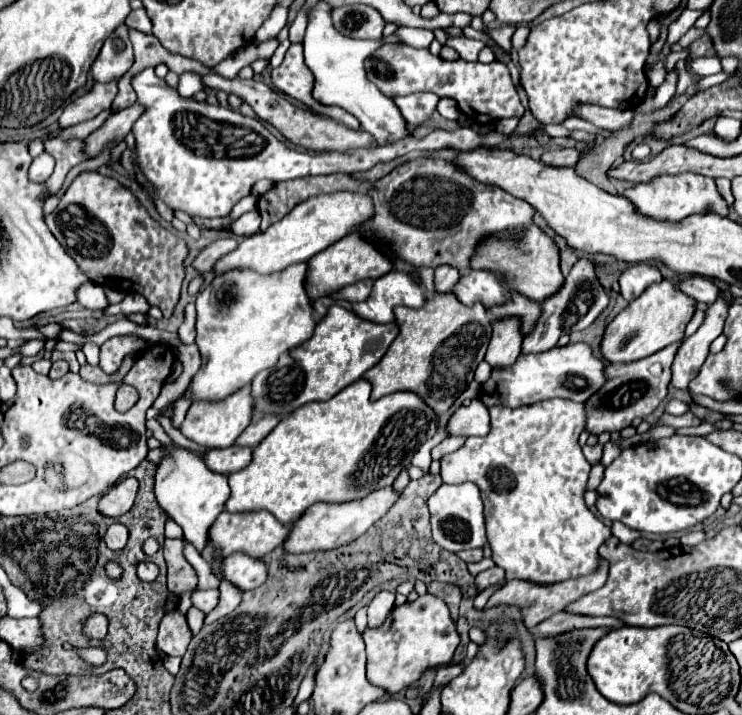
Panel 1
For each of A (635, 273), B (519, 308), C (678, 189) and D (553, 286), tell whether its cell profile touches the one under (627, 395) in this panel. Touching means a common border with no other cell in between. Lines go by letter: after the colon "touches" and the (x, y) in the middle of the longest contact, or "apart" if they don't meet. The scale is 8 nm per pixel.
A: apart
B: apart
C: apart
D: apart

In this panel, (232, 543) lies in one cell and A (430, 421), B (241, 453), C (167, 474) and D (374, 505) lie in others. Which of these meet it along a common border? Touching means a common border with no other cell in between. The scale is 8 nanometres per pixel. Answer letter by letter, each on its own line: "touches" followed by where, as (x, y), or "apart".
A: touches (257, 511)
B: apart
C: touches (209, 529)
D: touches (287, 535)

